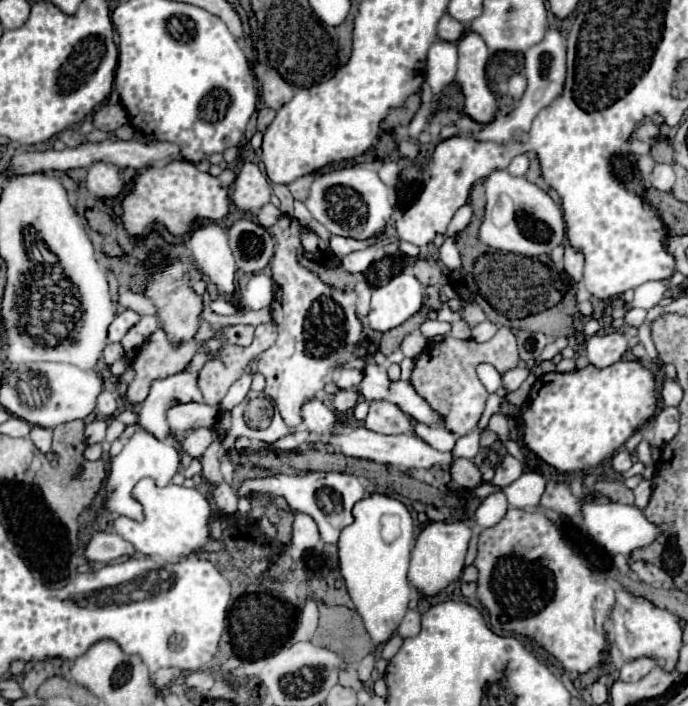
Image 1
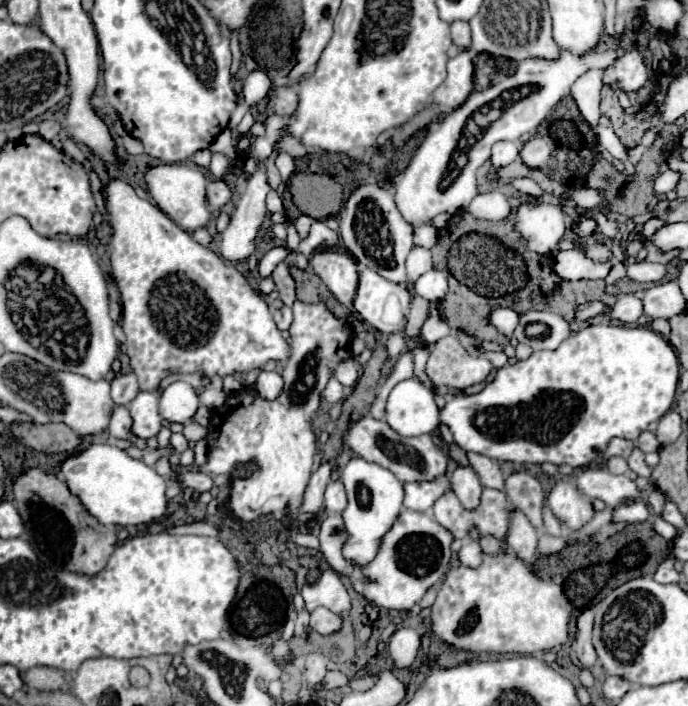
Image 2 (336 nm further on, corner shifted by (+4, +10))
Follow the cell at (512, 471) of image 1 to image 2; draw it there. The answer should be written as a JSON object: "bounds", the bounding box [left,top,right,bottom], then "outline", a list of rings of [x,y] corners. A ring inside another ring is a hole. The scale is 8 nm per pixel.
{"bounds":[404,474,450,512],"outline":[[[446,474],[430,480],[430,482],[408,482],[404,484],[404,508],[416,512],[428,512],[434,502],[450,490],[450,478]]]}

